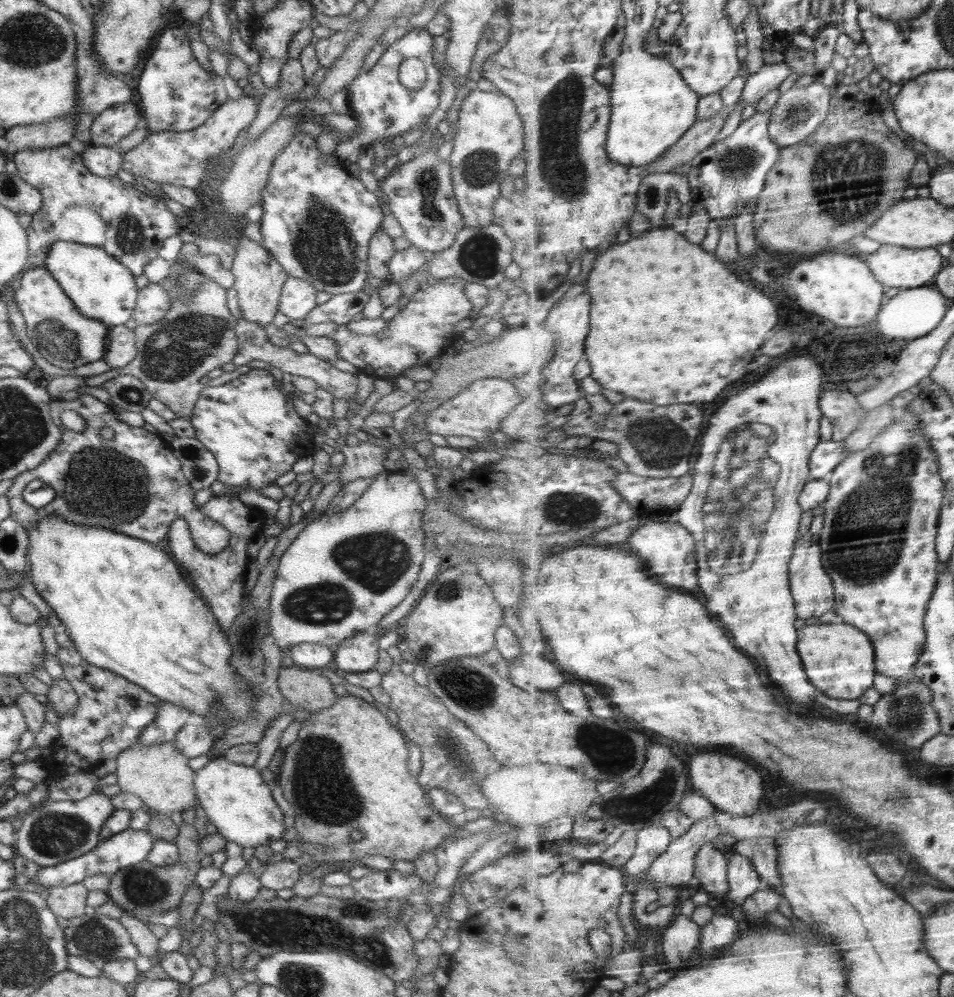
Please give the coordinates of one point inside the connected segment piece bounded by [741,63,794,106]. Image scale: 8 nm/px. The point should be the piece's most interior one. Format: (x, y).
(771, 76)

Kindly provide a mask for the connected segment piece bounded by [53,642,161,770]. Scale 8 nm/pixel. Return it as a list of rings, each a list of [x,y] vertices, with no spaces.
[[[72,642],[58,646],[57,657],[63,668],[63,678],[77,693],[79,704],[60,716],[56,726],[59,730],[59,737],[53,745],[56,762],[60,770],[68,766],[77,766],[81,770],[94,769],[101,761],[115,759],[138,742],[138,736],[156,718],[161,701],[146,689],[124,679],[124,676],[86,662]]]

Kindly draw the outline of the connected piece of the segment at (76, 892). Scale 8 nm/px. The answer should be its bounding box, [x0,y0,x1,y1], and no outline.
[46,883,88,920]

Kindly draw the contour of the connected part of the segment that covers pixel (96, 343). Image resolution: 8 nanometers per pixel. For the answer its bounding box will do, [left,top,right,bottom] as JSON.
[13,266,109,369]

